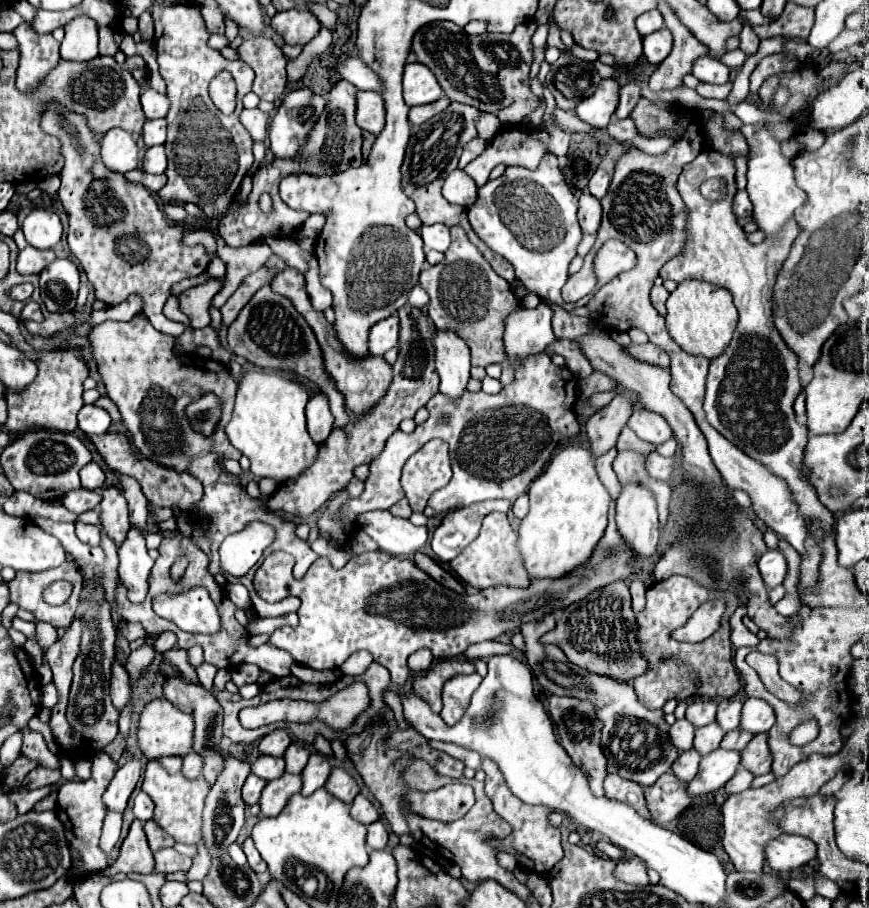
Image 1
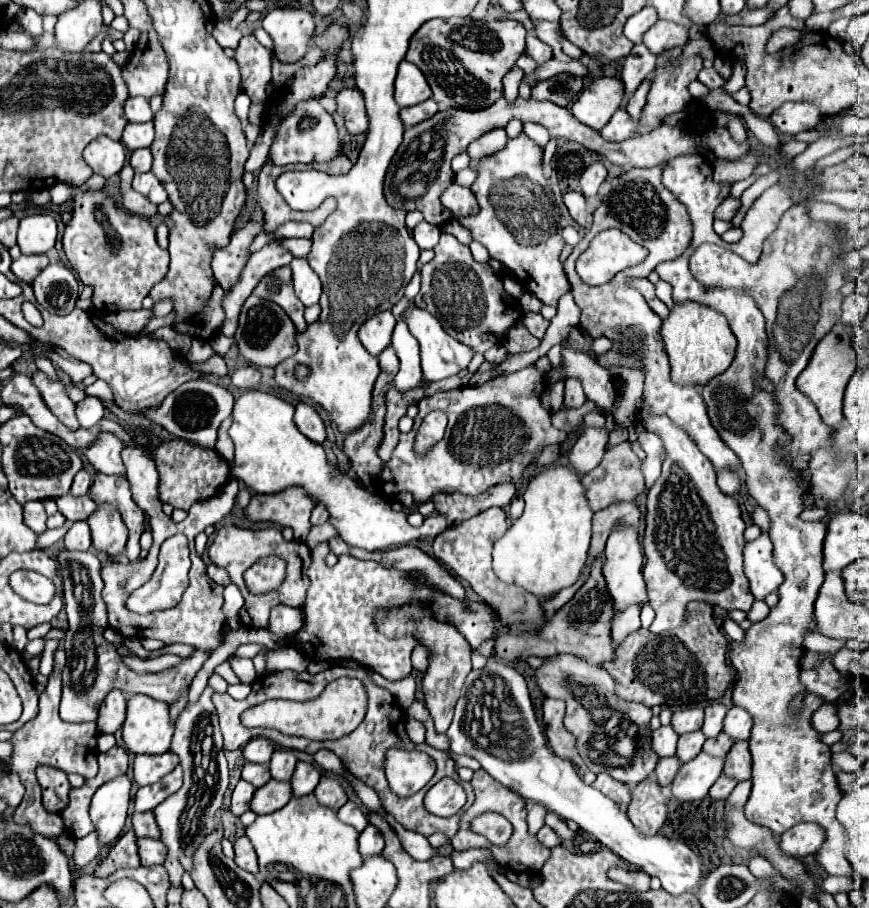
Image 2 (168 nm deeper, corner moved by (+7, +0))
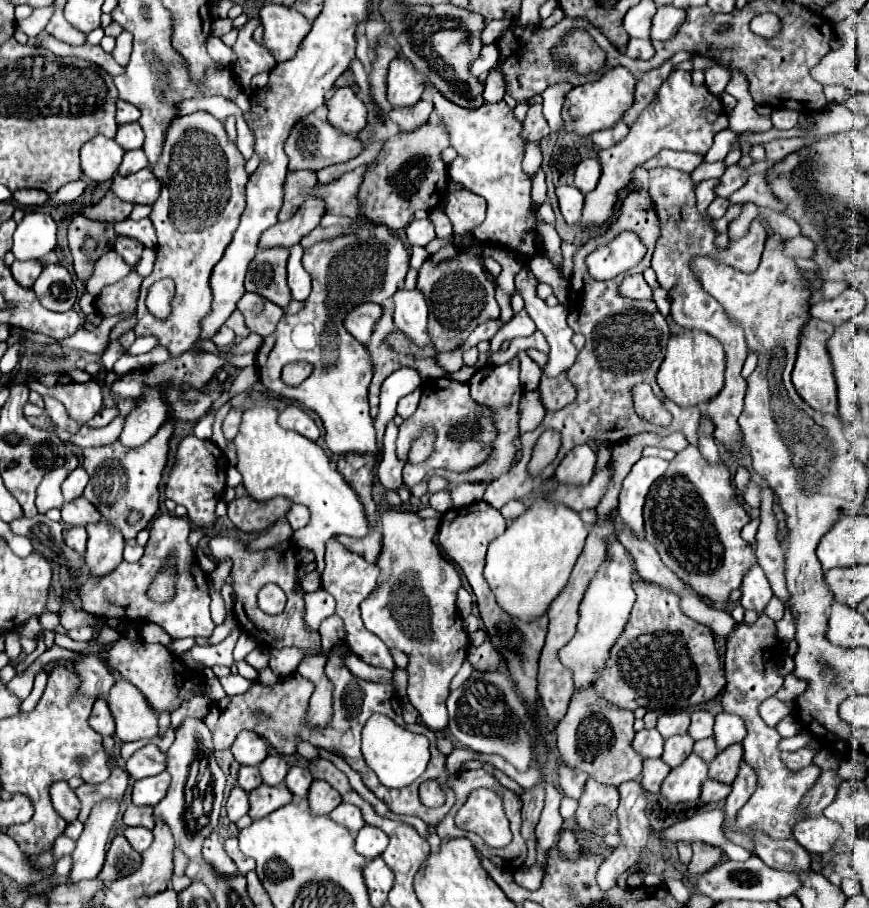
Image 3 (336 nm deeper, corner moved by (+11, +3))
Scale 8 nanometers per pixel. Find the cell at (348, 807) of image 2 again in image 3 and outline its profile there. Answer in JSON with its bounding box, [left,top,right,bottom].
[330,803,366,833]

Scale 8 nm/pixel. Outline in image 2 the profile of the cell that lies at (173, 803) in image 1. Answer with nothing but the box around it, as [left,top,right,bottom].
[134,752,178,786]

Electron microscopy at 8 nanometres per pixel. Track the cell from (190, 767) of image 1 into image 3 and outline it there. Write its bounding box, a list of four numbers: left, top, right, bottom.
[132,771,170,805]

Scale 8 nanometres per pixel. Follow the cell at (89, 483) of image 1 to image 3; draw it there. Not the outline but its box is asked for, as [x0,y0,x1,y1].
[62,467,88,501]

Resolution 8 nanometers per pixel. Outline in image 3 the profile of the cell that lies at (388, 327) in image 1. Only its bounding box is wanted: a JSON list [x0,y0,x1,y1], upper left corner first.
[344,303,382,343]

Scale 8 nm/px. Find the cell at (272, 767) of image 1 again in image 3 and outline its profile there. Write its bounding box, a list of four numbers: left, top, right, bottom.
[238,767,262,793]

